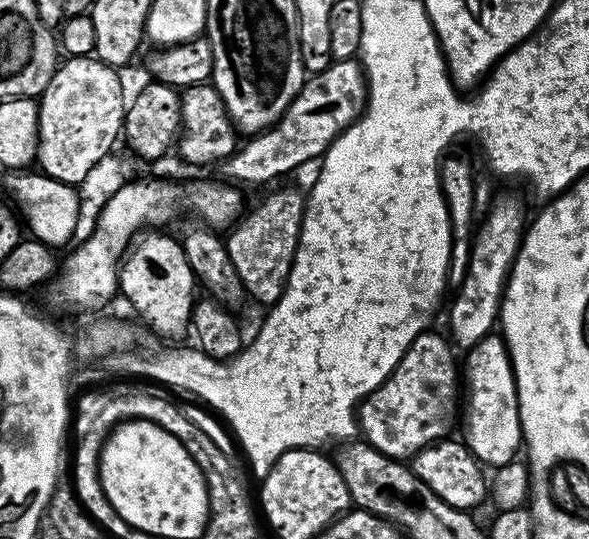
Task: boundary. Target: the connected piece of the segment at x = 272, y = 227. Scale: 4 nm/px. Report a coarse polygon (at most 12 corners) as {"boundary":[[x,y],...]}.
{"boundary":[[265,195],[224,240],[244,294],[285,292],[307,199]]}

